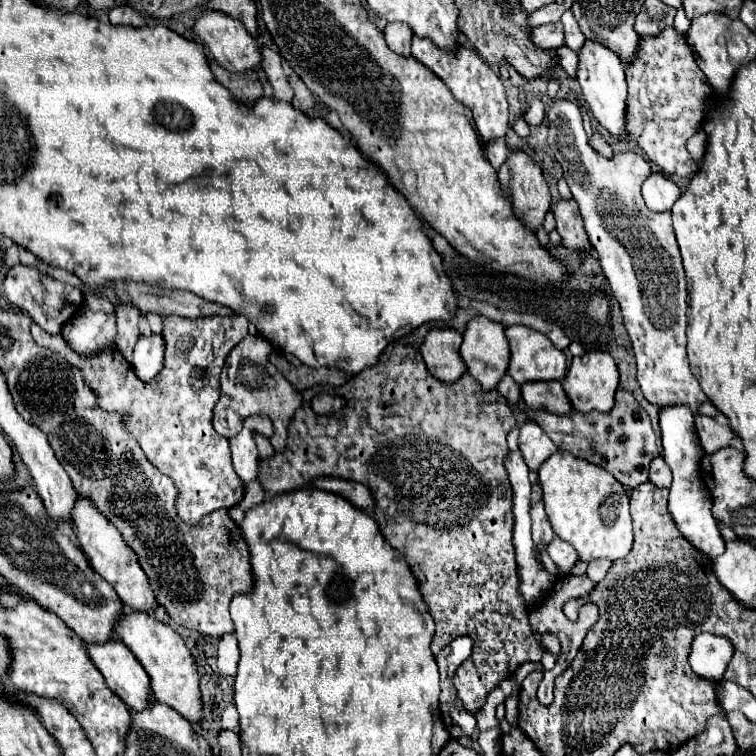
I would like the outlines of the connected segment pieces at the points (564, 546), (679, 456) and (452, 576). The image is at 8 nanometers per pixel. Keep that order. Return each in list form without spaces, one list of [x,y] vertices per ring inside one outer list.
[[[555,538],[551,544],[547,544],[547,554],[551,556],[551,560],[559,566],[563,574],[567,574],[573,568],[573,564],[579,560],[575,548],[561,538]]]
[[[675,406],[675,408],[663,408],[659,414],[661,424],[661,444],[663,444],[663,458],[669,464],[673,472],[673,484],[669,488],[669,512],[679,528],[679,532],[703,554],[709,558],[715,558],[723,554],[725,540],[721,538],[721,532],[717,528],[717,520],[711,512],[713,500],[711,492],[707,492],[707,486],[703,484],[701,474],[701,458],[705,456],[699,438],[695,436],[695,424],[693,414],[687,406]]]
[[[389,344],[383,352],[381,358],[375,366],[365,368],[363,372],[351,376],[343,386],[337,388],[337,394],[345,400],[345,406],[335,412],[335,414],[327,414],[327,416],[319,416],[311,410],[311,398],[321,392],[321,388],[309,388],[303,392],[303,406],[295,412],[291,424],[289,424],[289,438],[287,438],[287,446],[283,452],[275,452],[269,460],[259,460],[259,482],[263,484],[263,490],[273,496],[273,494],[281,494],[281,492],[289,492],[289,490],[297,490],[303,486],[313,484],[313,480],[321,478],[321,476],[331,476],[331,478],[343,478],[343,480],[355,480],[355,482],[363,482],[371,492],[373,498],[377,502],[375,510],[371,512],[371,516],[377,520],[385,540],[399,550],[413,574],[419,580],[421,592],[425,596],[425,602],[429,606],[431,616],[435,618],[435,644],[449,644],[453,638],[457,636],[471,636],[473,638],[473,656],[469,656],[457,670],[453,682],[455,682],[455,690],[457,696],[461,698],[463,706],[475,714],[483,704],[487,694],[499,686],[501,680],[509,678],[523,662],[535,662],[539,664],[543,658],[543,652],[551,652],[551,654],[559,654],[559,640],[557,636],[551,634],[541,634],[541,640],[537,640],[531,632],[531,626],[527,622],[527,612],[523,608],[523,596],[519,596],[519,574],[517,574],[517,564],[515,564],[515,548],[513,548],[513,512],[511,512],[511,504],[513,504],[513,492],[511,492],[511,484],[507,478],[507,470],[505,470],[505,458],[507,458],[507,434],[509,430],[513,430],[517,426],[515,416],[511,412],[511,408],[507,406],[505,398],[493,390],[493,392],[483,392],[479,388],[479,384],[465,372],[455,384],[443,384],[439,380],[435,380],[427,368],[425,362],[419,354],[419,350],[411,348],[411,346],[403,346],[403,344]]]

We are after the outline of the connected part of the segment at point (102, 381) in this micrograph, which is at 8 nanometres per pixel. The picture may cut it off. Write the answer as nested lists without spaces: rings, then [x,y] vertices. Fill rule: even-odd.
[[[235,314],[235,316],[211,316],[211,318],[205,318],[205,316],[203,316],[203,320],[187,320],[185,316],[167,316],[167,318],[163,318],[165,366],[163,366],[163,372],[159,372],[159,376],[155,376],[155,380],[149,380],[149,382],[143,382],[143,380],[139,380],[139,378],[135,376],[133,366],[119,354],[117,348],[105,348],[105,350],[103,350],[105,356],[111,358],[111,364],[95,364],[95,358],[97,358],[99,354],[95,354],[93,358],[79,356],[77,352],[71,350],[71,346],[67,344],[67,340],[65,340],[61,334],[47,334],[47,332],[43,332],[37,324],[31,324],[31,334],[33,334],[33,338],[35,338],[35,342],[37,342],[39,346],[45,346],[45,348],[57,352],[59,356],[63,356],[67,362],[71,362],[73,366],[77,366],[77,368],[83,372],[83,378],[87,380],[87,384],[91,384],[91,388],[97,392],[97,396],[99,396],[99,406],[101,406],[103,410],[121,412],[123,416],[127,416],[127,428],[133,432],[133,436],[137,438],[137,442],[139,442],[141,448],[145,450],[145,456],[147,456],[147,458],[149,458],[163,474],[167,474],[167,476],[175,482],[175,486],[177,486],[177,490],[179,490],[179,498],[177,498],[177,514],[179,514],[185,522],[195,524],[201,516],[205,516],[205,514],[209,514],[209,512],[213,512],[213,510],[219,510],[219,508],[233,508],[233,506],[237,506],[237,504],[241,502],[241,498],[243,498],[243,482],[239,480],[239,476],[235,476],[235,470],[233,470],[233,464],[231,464],[229,440],[227,440],[225,436],[219,436],[219,434],[215,432],[215,428],[213,428],[213,406],[215,406],[217,400],[219,400],[219,392],[221,392],[221,390],[219,390],[219,374],[221,374],[221,370],[223,370],[225,358],[227,358],[227,354],[231,352],[231,348],[233,348],[239,340],[243,340],[243,338],[247,336],[247,324],[249,324],[249,320],[247,320],[247,316],[243,316],[243,314]]]

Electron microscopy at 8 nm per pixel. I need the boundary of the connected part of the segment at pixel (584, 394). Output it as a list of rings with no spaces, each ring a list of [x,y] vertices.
[[[589,350],[583,356],[573,358],[569,374],[563,380],[563,386],[577,412],[591,412],[591,410],[607,412],[615,404],[615,392],[619,388],[619,370],[613,362],[613,356],[609,352]]]

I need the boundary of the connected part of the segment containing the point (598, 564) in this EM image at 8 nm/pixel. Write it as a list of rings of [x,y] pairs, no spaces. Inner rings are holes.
[[[601,558],[599,560],[591,560],[589,562],[589,568],[587,568],[587,576],[597,584],[607,574],[607,570],[609,570],[611,564],[613,564],[611,560],[601,560]]]

